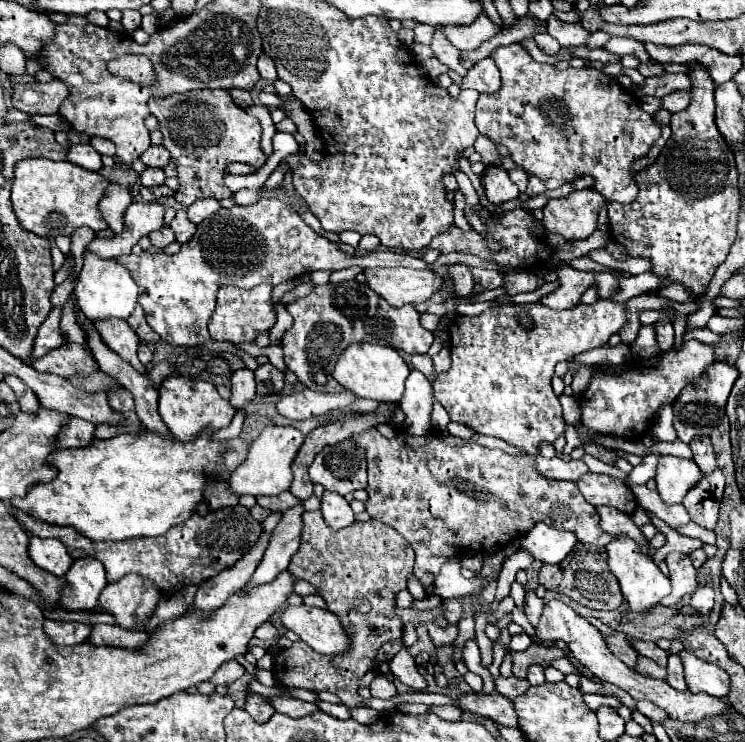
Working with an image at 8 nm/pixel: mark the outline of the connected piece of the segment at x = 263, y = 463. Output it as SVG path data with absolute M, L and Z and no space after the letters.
M267 426L259 438L253 440L249 456L245 460L245 464L241 464L241 468L237 468L233 472L233 476L229 478L231 490L235 494L251 494L251 496L273 496L273 494L281 494L285 490L289 490L291 480L293 480L293 472L291 472L291 462L295 460L299 448L303 446L305 436L293 428L293 426Z

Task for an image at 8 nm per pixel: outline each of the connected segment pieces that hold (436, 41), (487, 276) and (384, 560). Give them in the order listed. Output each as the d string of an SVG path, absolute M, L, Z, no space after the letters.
M435 30L433 42L431 42L431 50L435 52L435 57L443 64L453 68L461 77L467 74L467 70L461 65L459 57L460 51L455 48L443 34L443 30Z
M471 268L475 282L479 282L485 290L495 290L505 284L505 276L497 270L483 270L483 268Z
M319 510L303 514L301 546L291 558L289 572L301 580L313 582L325 598L331 612L335 612L353 640L353 648L345 656L321 656L303 642L283 648L275 656L273 674L283 688L305 688L311 692L333 692L347 708L361 708L365 700L357 694L359 680L373 666L377 650L389 642L399 640L403 632L401 620L395 616L395 594L405 590L407 576L413 572L415 554L397 530L369 520L353 522L347 528L333 530L325 524Z

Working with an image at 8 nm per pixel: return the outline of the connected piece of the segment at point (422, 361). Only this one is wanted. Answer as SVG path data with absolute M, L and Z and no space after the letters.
M413 354L411 364L413 364L413 368L417 368L419 372L423 372L425 376L433 372L433 362L431 362L431 356L429 356L429 354Z

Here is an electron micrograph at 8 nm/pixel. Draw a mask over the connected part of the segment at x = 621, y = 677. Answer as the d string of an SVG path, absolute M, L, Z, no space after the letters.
M553 600L551 604L545 604L543 608L543 616L541 616L541 622L535 630L537 638L539 640L565 640L571 654L597 678L601 678L603 682L611 682L615 686L619 686L621 690L625 690L627 694L631 694L631 698L635 700L647 700L647 702L653 702L657 704L659 708L663 708L671 718L679 720L679 722L699 722L699 720L705 720L705 718L715 718L719 714L725 714L729 712L729 704L723 702L721 698L713 698L709 694L693 694L689 690L685 692L677 692L675 688L671 688L665 680L655 680L655 678L649 678L649 676L641 676L637 674L635 670L631 670L627 664L623 664L621 660L617 660L617 656L613 656L607 648L605 648L605 642L601 638L601 632L591 626L585 618L581 618L579 614L575 614L573 608L569 608L567 604L559 602L559 600Z

